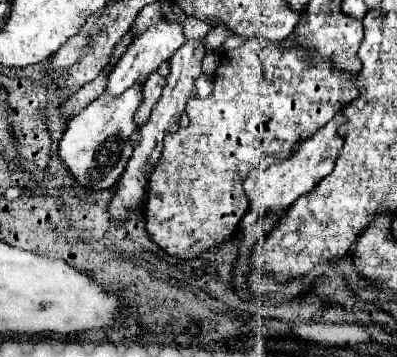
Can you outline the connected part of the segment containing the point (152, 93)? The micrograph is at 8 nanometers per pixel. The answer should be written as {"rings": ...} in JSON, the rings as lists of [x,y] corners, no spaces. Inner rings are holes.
{"rings":[[[153,73],[151,79],[143,85],[143,101],[139,105],[139,111],[135,113],[135,121],[137,121],[135,125],[137,127],[143,127],[149,121],[149,115],[151,115],[155,103],[161,99],[161,89],[165,87],[163,83],[165,81],[161,79],[161,75],[159,73]]]}

